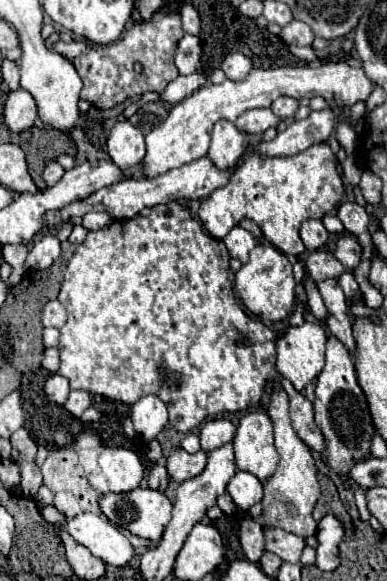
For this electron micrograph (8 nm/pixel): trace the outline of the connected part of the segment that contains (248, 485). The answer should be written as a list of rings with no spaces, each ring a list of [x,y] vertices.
[[[239,470],[229,486],[227,486],[227,492],[231,494],[233,502],[241,508],[241,510],[249,510],[253,504],[257,504],[263,496],[263,484],[249,472],[243,472]]]

